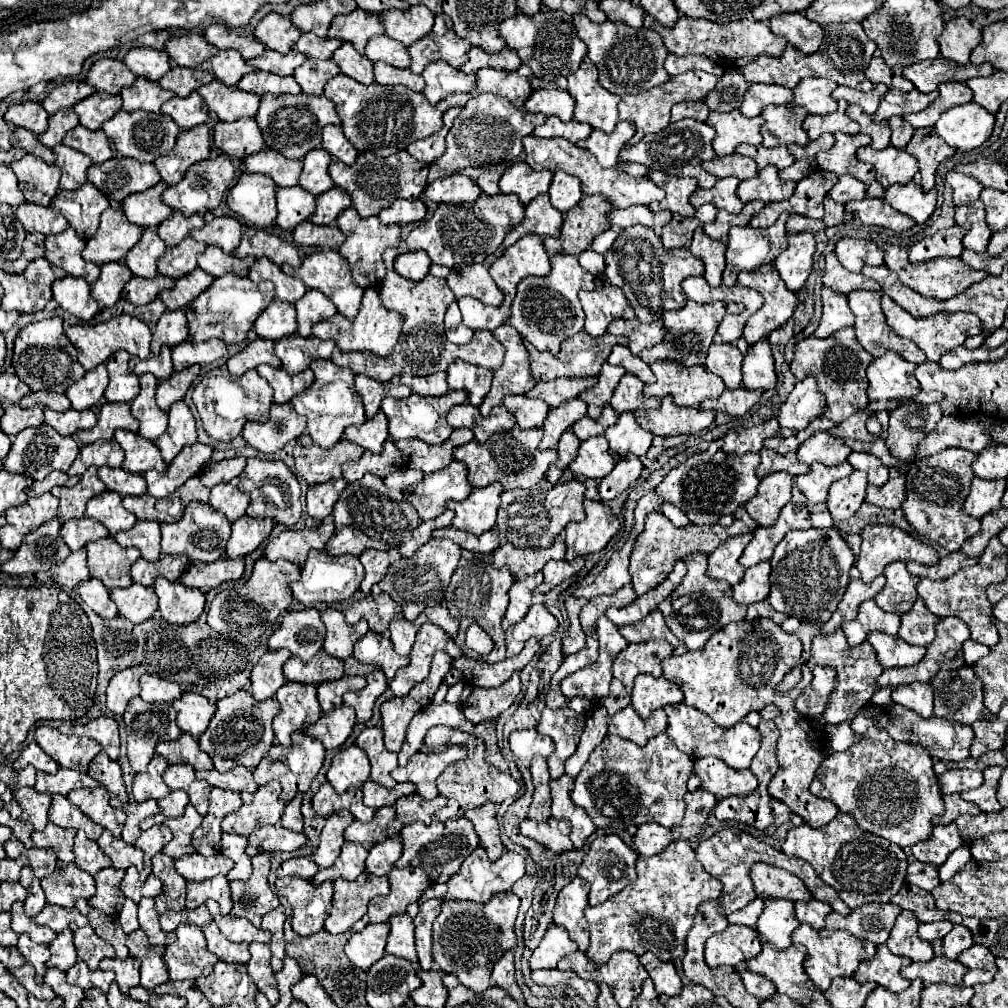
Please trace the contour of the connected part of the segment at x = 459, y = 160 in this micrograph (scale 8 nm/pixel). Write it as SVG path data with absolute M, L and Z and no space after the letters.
M479 94L467 102L467 106L461 110L461 114L455 118L449 134L447 134L447 150L443 156L435 160L441 172L453 174L461 172L467 166L491 166L501 162L515 160L523 146L521 138L531 134L537 124L543 124L547 120L545 114L529 114L521 108L515 108L509 100L503 100L501 96L493 94Z

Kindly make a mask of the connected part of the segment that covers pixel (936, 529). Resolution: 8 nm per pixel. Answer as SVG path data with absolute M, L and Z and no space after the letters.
M945 448L939 454L915 460L915 464L911 464L905 474L907 498L901 510L907 522L921 538L925 538L929 544L939 544L947 552L957 552L961 544L975 536L981 528L981 520L971 518L963 512L963 502L967 498L971 480L975 478L971 470L973 460L973 452L967 452L963 448Z

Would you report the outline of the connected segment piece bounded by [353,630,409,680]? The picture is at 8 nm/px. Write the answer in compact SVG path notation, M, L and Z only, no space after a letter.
M371 630L355 644L353 656L363 664L373 664L381 668L387 680L391 680L399 668L409 664L409 658L399 656L387 636L379 636L377 632Z

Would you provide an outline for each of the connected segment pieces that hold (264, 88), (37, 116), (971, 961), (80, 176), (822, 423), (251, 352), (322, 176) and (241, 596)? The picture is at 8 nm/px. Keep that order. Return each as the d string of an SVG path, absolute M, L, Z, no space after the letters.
M251 72L239 80L237 88L251 92L251 94L257 94L257 96L263 96L265 92L269 92L269 94L299 94L301 92L301 86L293 80L293 76L279 76L273 72Z
M21 102L21 104L11 104L3 118L7 122L11 122L15 126L21 126L21 128L27 128L35 136L39 136L47 130L49 114L37 102Z
M975 944L967 952L963 952L957 960L971 970L965 974L965 986L975 986L979 982L991 982L997 972L995 956L991 956L991 950L987 946Z
M59 144L53 148L57 160L55 166L61 168L61 182L59 188L61 190L75 190L79 186L83 186L85 180L85 170L93 164L89 156L81 154L79 150L73 150L65 144Z
M817 418L817 420L813 420L813 422L807 426L807 430L803 430L803 440L809 438L811 434L819 432L819 430L829 430L831 426L833 426L833 422L829 422L829 420L825 420L825 418Z
M255 338L249 342L241 352L231 356L227 360L227 370L231 376L243 376L247 370L257 368L259 364L269 364L273 368L279 368L279 358L273 352L273 342Z
M315 148L315 150L307 152L307 156L303 160L303 172L299 176L299 186L309 190L315 196L329 190L333 186L333 180L327 172L329 162L331 162L331 156L323 148Z
M267 558L255 560L253 572L249 580L245 580L241 586L223 586L219 594L213 598L209 612L207 612L207 624L221 636L231 636L231 640L239 644L251 644L259 640L267 628L271 628L281 614L287 612L291 606L291 590L289 584L293 580L299 580L299 568L287 560L271 562Z

